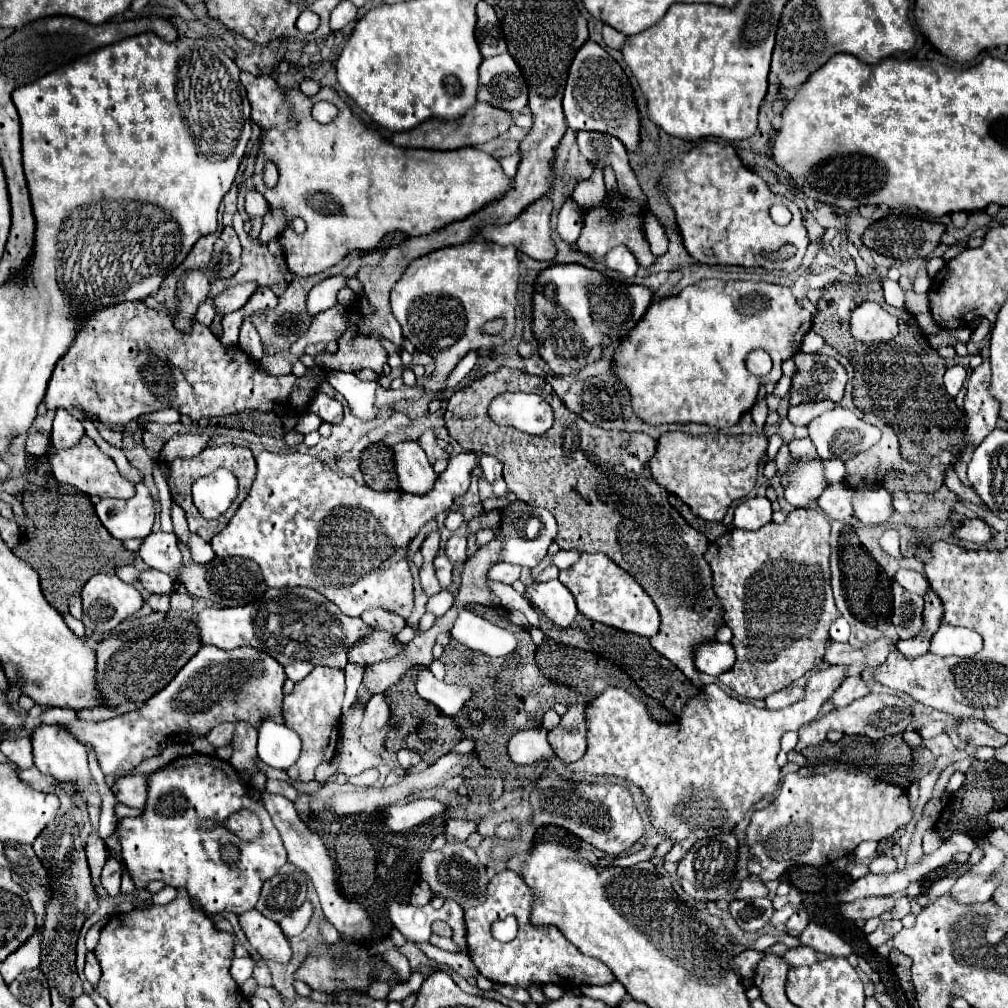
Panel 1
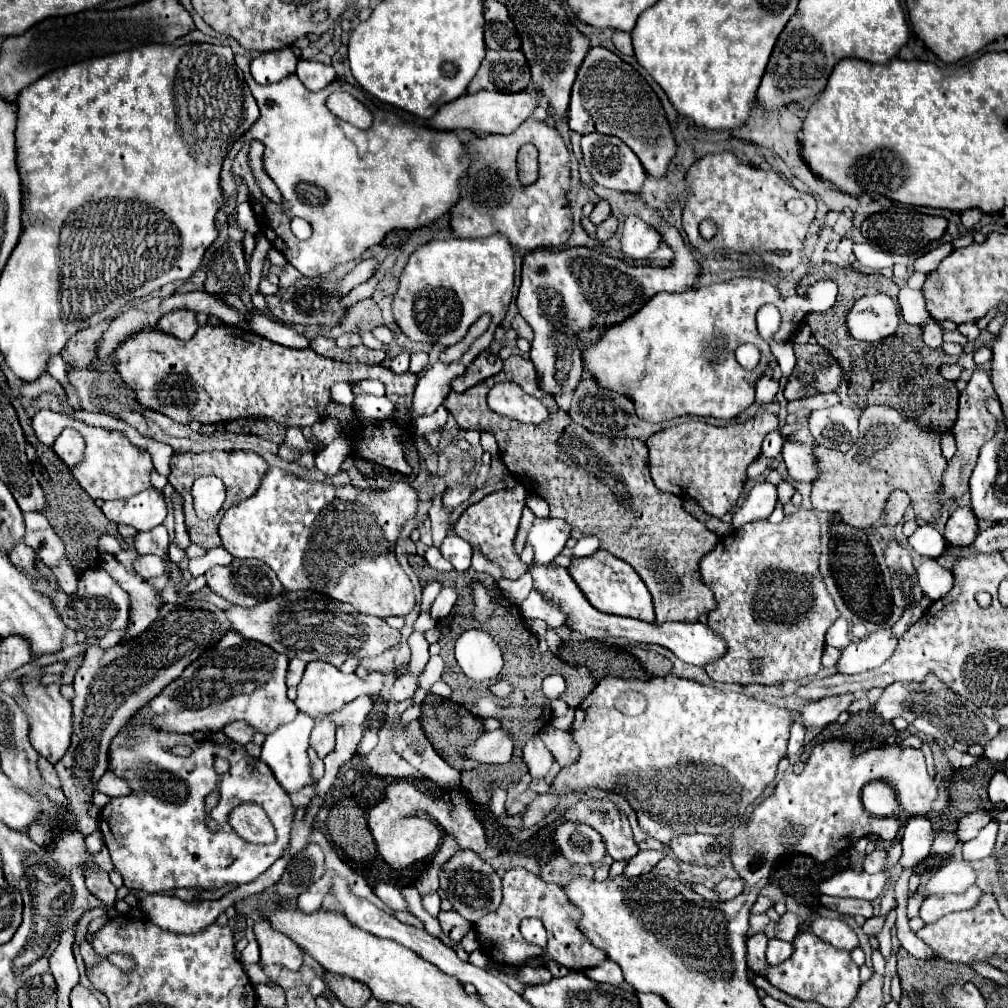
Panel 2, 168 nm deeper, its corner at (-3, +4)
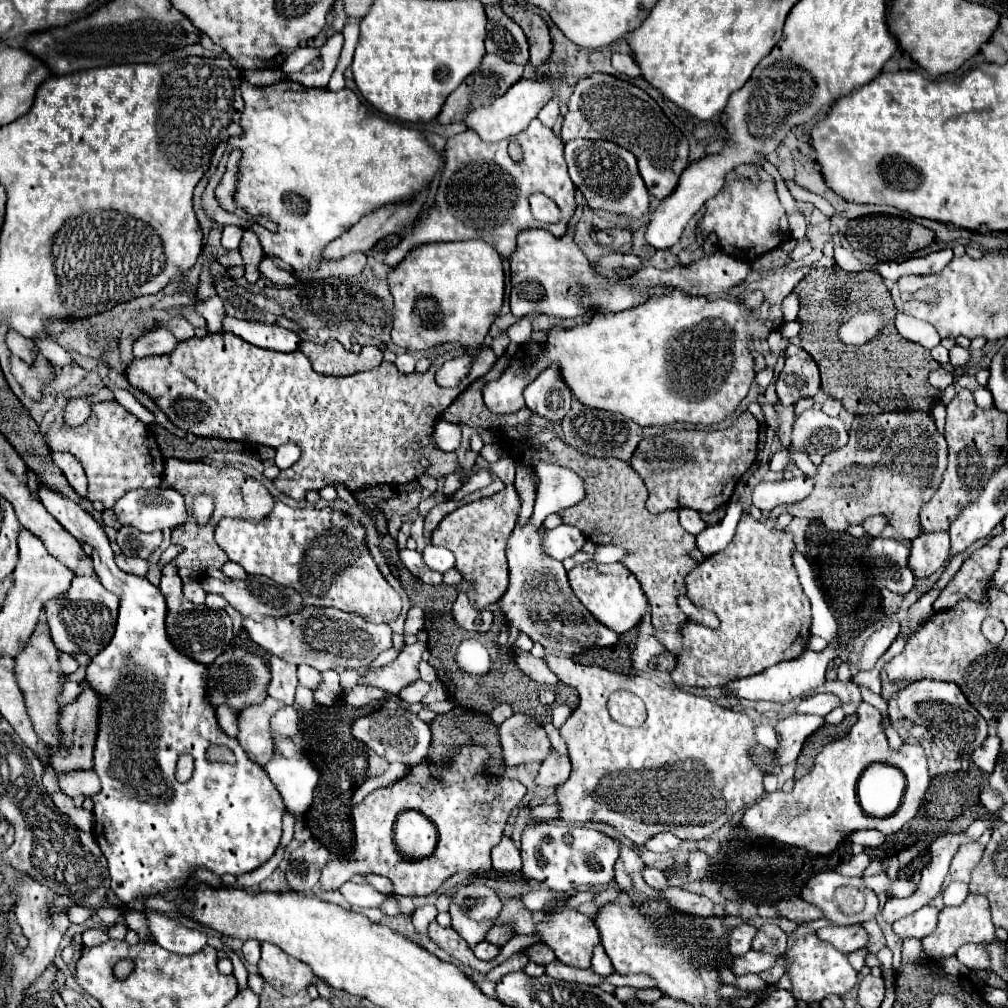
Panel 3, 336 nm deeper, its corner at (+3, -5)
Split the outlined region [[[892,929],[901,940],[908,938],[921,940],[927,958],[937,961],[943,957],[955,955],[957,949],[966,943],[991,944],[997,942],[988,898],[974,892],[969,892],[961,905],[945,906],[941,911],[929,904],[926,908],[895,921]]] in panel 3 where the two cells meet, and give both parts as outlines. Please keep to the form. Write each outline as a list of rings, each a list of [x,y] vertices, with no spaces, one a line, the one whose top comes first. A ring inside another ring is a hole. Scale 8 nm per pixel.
[[[969,892],[961,905],[943,907],[939,911],[934,931],[921,940],[927,958],[937,961],[943,957],[955,955],[957,949],[966,943],[991,944],[995,942],[997,942],[997,936],[988,898],[974,892]]]
[[[927,905],[926,908],[919,909],[912,915],[898,919],[892,924],[894,933],[901,940],[914,938],[914,940],[922,940],[930,935],[937,926],[939,910],[932,905]]]

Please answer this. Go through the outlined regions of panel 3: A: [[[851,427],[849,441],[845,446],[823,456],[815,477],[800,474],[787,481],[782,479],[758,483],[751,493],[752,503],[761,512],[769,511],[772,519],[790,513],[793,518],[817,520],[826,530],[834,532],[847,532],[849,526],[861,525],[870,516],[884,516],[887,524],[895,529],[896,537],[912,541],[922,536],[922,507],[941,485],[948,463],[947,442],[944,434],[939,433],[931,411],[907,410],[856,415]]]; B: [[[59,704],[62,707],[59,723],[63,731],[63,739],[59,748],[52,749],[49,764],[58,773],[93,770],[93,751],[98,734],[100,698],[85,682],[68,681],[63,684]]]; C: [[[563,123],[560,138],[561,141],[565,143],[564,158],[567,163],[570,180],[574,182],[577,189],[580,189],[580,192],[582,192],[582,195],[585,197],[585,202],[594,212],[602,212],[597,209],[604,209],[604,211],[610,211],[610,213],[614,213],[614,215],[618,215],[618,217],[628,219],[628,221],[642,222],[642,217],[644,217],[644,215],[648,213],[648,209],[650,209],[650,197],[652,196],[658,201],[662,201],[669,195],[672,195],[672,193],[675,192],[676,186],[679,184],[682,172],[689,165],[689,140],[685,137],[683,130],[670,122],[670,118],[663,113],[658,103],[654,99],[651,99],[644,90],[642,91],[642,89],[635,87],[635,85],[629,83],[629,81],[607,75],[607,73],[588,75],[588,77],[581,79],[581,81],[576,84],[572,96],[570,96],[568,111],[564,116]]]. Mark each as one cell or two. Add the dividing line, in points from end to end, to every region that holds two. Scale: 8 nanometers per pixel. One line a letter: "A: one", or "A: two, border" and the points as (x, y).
A: two, border (812, 477), (813, 488), (809, 495), (790, 504), (778, 505), (770, 512)
B: two, border (86, 685), (76, 699), (62, 707)
C: two, border (565, 143), (578, 137), (601, 138), (627, 148), (636, 159), (638, 172), (650, 196)

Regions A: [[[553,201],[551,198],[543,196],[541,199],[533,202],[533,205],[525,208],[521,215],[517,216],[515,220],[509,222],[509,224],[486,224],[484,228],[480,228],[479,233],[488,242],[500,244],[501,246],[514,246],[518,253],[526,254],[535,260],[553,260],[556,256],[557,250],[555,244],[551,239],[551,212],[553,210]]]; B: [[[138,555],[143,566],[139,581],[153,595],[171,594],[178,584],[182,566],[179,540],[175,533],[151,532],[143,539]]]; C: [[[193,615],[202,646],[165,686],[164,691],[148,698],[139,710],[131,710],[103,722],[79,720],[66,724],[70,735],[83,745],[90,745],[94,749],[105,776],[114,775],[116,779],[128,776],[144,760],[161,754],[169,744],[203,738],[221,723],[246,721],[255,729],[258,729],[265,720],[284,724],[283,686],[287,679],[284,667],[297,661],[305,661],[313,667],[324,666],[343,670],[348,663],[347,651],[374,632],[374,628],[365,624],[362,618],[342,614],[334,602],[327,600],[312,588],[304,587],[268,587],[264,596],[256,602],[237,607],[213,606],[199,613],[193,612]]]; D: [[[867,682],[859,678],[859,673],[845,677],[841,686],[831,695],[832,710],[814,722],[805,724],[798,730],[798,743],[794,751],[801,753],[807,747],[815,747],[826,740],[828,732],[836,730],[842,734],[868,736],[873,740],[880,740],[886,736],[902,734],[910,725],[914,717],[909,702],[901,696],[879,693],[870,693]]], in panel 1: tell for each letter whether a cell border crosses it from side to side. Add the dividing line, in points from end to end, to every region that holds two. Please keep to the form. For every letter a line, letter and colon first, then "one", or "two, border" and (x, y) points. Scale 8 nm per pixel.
A: one
B: two, border (144, 567), (149, 566), (162, 570), (176, 584)
C: two, border (202, 645), (211, 644), (223, 649), (249, 645), (268, 653), (284, 666)
D: two, border (869, 693), (842, 707), (833, 709)

